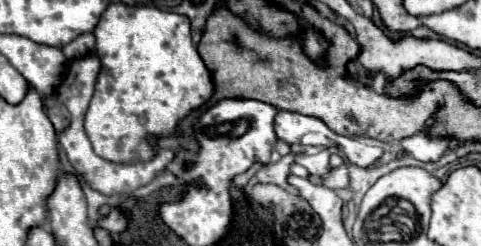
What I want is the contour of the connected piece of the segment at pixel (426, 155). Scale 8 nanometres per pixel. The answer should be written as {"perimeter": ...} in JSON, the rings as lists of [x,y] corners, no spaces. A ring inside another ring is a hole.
{"perimeter":[[[416,133],[416,137],[406,137],[402,141],[402,149],[418,161],[438,161],[452,143],[454,141],[432,141],[430,137],[424,137],[424,133]]]}

